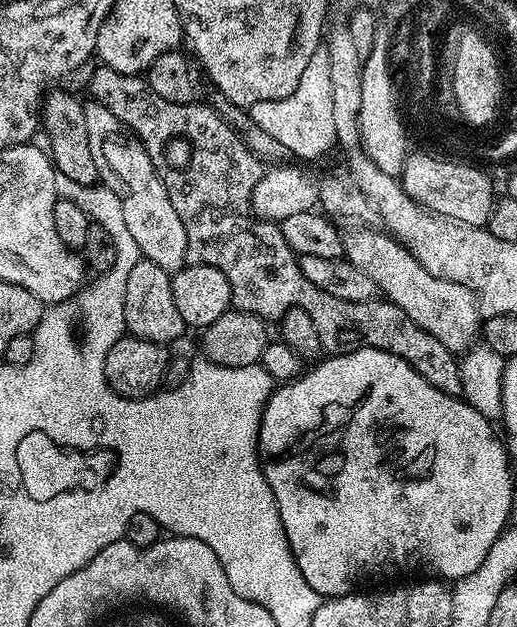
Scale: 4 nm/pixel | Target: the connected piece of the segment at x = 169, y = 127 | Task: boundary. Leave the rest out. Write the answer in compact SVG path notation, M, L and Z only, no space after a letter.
M100 65L92 73L92 78L88 81L88 89L91 100L100 101L111 113L117 117L121 126L125 130L130 129L131 133L143 145L147 154L150 155L151 162L154 163L155 169L158 171L159 178L162 179L163 186L166 187L166 193L170 195L170 201L173 204L174 211L178 214L178 219L182 219L182 227L186 227L186 239L188 240L188 261L205 265L206 267L218 267L218 271L222 271L222 275L226 275L226 283L230 283L230 295L232 296L232 308L240 309L244 313L249 313L255 317L260 317L266 323L279 322L280 318L286 315L286 311L290 311L294 307L302 307L302 311L306 311L306 315L310 315L310 319L314 319L314 327L318 327L318 335L320 336L321 346L325 350L331 351L333 354L346 353L354 349L381 349L390 355L398 355L406 363L410 363L410 367L414 367L414 371L418 371L418 375L422 375L422 379L426 379L426 383L430 383L434 387L438 387L443 393L453 395L461 392L460 387L460 364L453 353L446 347L442 347L442 343L438 343L438 339L434 339L434 335L430 335L430 331L422 331L422 327L418 327L418 323L414 323L414 319L410 319L410 315L406 315L406 311L402 311L398 306L392 304L387 299L373 299L371 301L363 301L362 303L350 303L346 299L334 299L334 295L326 295L326 291L322 291L318 287L314 287L314 283L310 283L310 279L306 279L306 275L302 275L300 262L291 247L286 243L286 239L282 239L282 231L279 224L270 221L261 221L259 217L253 215L252 212L252 192L258 183L262 172L262 162L260 158L254 156L246 147L246 143L234 131L233 127L227 120L212 108L211 104L195 101L190 104L172 103L168 99L164 99L162 95L157 95L148 84L143 76L135 73L119 73L110 67Z

